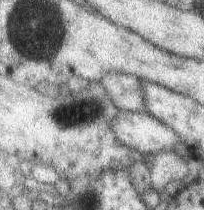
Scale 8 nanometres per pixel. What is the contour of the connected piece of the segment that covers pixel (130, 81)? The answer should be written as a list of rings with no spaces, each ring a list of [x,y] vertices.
[[[133,74],[108,75],[104,79],[104,85],[116,104],[122,110],[132,112],[149,112],[144,82],[142,78]]]

